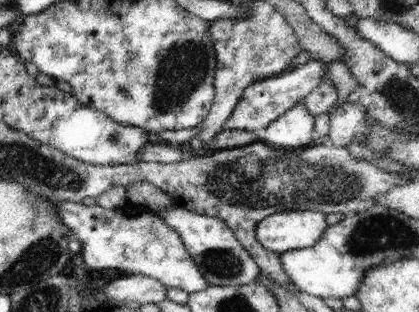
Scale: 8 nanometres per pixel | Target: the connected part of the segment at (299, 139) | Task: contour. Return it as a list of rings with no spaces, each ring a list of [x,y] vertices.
[[[304,100],[297,102],[264,129],[261,139],[282,149],[308,147],[314,144],[314,117]]]

